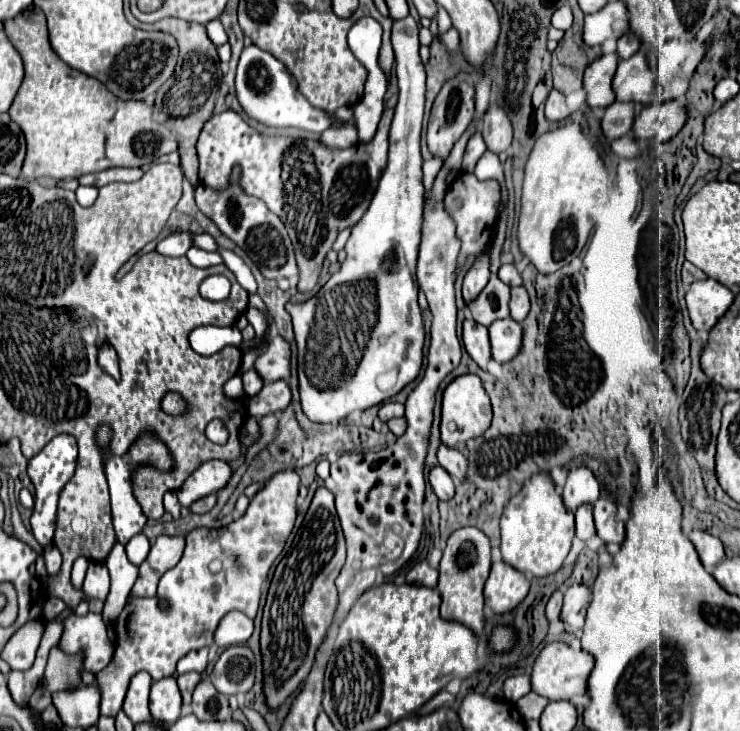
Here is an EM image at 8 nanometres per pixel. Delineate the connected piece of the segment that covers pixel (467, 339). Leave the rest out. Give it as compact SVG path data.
M470 316L464 320L462 326L462 336L464 336L464 348L470 354L470 358L486 370L486 362L490 360L490 340L488 340L488 328L476 324Z

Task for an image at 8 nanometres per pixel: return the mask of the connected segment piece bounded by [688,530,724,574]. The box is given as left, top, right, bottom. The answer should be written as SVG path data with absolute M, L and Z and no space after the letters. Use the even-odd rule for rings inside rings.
M692 530L688 534L688 538L696 546L704 568L712 574L714 568L716 568L716 564L724 558L724 546L722 546L722 542L718 538L714 538L714 536L710 536L704 530Z

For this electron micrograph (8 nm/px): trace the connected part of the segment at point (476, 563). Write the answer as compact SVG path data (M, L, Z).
M460 528L452 532L446 542L444 556L440 560L438 590L442 594L440 616L446 620L458 620L476 634L484 630L484 582L490 572L490 540L478 528Z

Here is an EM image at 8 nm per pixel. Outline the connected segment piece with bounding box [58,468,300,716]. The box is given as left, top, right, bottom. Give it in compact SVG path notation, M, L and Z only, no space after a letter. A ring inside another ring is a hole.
M294 470L276 472L256 492L250 500L250 508L240 520L220 530L192 530L186 536L182 560L160 578L158 594L152 598L136 598L125 605L115 623L115 651L114 642L106 636L101 614L89 612L82 618L74 613L68 616L58 646L68 655L82 651L86 654L84 670L94 672L95 681L102 688L100 714L118 714L128 682L136 672L148 672L153 681L170 677L176 672L176 662L188 650L210 646L216 626L228 612L240 610L248 618L256 616L268 570L294 528L298 484L300 476ZM160 598L166 602L164 610L160 608ZM108 664L110 668L106 668Z

